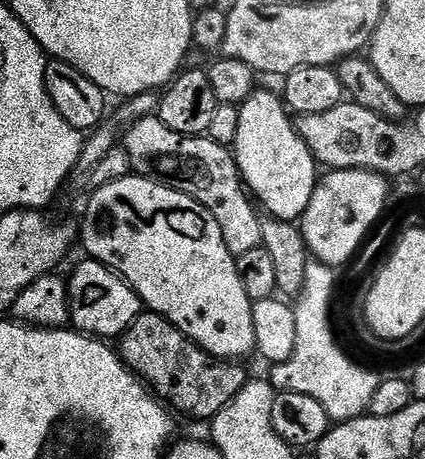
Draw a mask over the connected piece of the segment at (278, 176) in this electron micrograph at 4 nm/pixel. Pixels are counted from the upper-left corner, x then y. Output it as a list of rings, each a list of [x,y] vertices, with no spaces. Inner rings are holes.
[[[261,87],[240,105],[239,135],[232,148],[235,150],[241,180],[255,198],[256,204],[270,217],[300,222],[317,186],[319,166],[307,143],[303,143],[297,133],[294,118],[278,94],[276,97]]]

